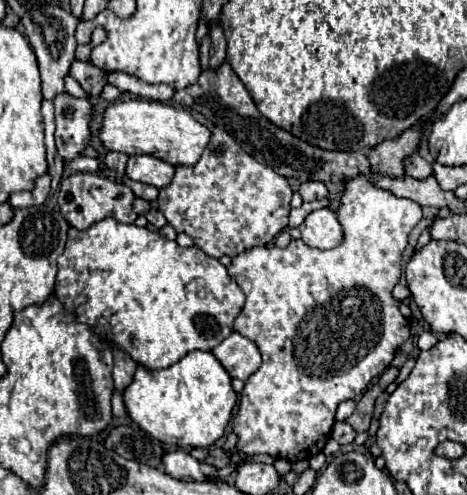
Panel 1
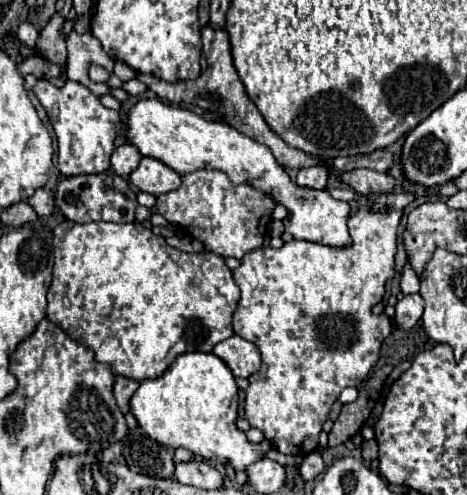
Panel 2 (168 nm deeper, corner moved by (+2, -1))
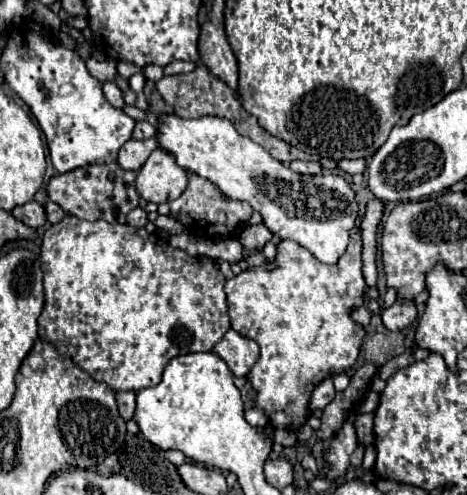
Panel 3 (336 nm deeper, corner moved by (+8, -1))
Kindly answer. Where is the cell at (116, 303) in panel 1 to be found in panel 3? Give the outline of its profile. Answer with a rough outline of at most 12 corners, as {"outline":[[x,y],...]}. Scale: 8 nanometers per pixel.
{"outline":[[146,229],[42,237],[38,335],[114,391],[230,329],[226,277]]}

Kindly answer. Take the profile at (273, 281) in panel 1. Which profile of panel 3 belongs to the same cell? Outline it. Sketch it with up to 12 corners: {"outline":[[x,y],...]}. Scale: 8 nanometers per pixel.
{"outline":[[362,233],[336,265],[288,239],[226,281],[254,407],[298,431],[366,329]]}

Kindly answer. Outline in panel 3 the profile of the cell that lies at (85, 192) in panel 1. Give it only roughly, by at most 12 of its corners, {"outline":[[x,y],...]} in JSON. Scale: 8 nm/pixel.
{"outline":[[118,163],[54,175],[48,197],[78,219],[126,223],[136,173]]}

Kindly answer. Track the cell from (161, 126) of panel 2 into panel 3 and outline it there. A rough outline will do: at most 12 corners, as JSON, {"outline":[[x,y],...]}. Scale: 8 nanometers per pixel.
{"outline":[[162,113],[160,149],[334,265],[342,175],[298,175],[222,117]]}

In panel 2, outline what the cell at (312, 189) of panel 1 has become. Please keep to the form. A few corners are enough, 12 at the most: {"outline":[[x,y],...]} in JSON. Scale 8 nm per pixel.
{"outline":[[322,165],[298,171],[298,185],[324,189],[328,171]]}

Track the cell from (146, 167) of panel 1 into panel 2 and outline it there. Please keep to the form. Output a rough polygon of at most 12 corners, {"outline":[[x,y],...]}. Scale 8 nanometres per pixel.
{"outline":[[144,157],[130,181],[144,193],[164,195],[180,187],[180,175]]}

